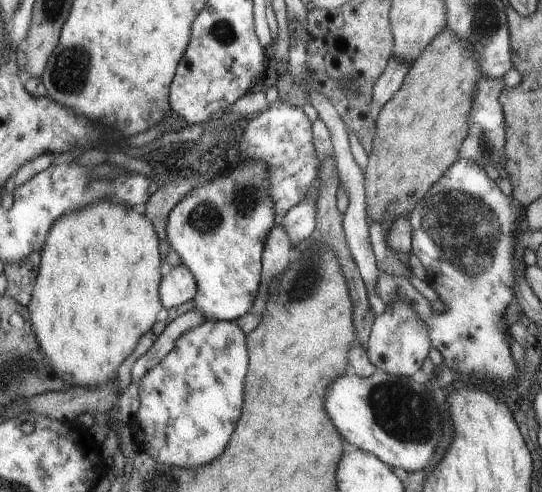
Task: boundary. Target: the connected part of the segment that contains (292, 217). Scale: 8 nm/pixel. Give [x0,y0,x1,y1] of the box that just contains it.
[279,196,316,248]

